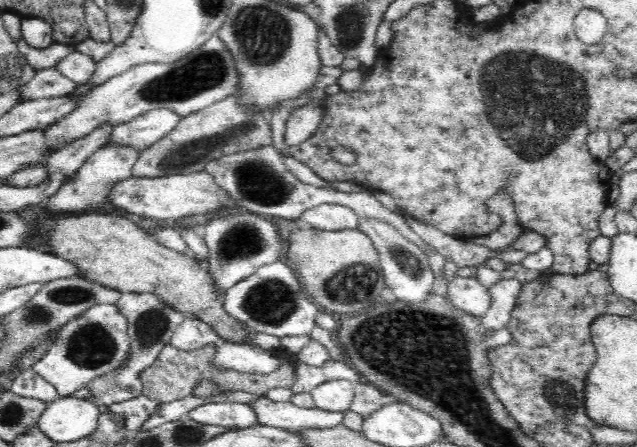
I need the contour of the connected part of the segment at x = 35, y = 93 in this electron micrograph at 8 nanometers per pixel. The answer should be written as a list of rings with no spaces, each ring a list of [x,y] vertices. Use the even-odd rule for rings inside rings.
[[[53,67],[52,69],[36,71],[32,81],[19,89],[18,97],[20,97],[21,102],[57,99],[57,97],[70,95],[76,88],[72,82],[63,78]]]

